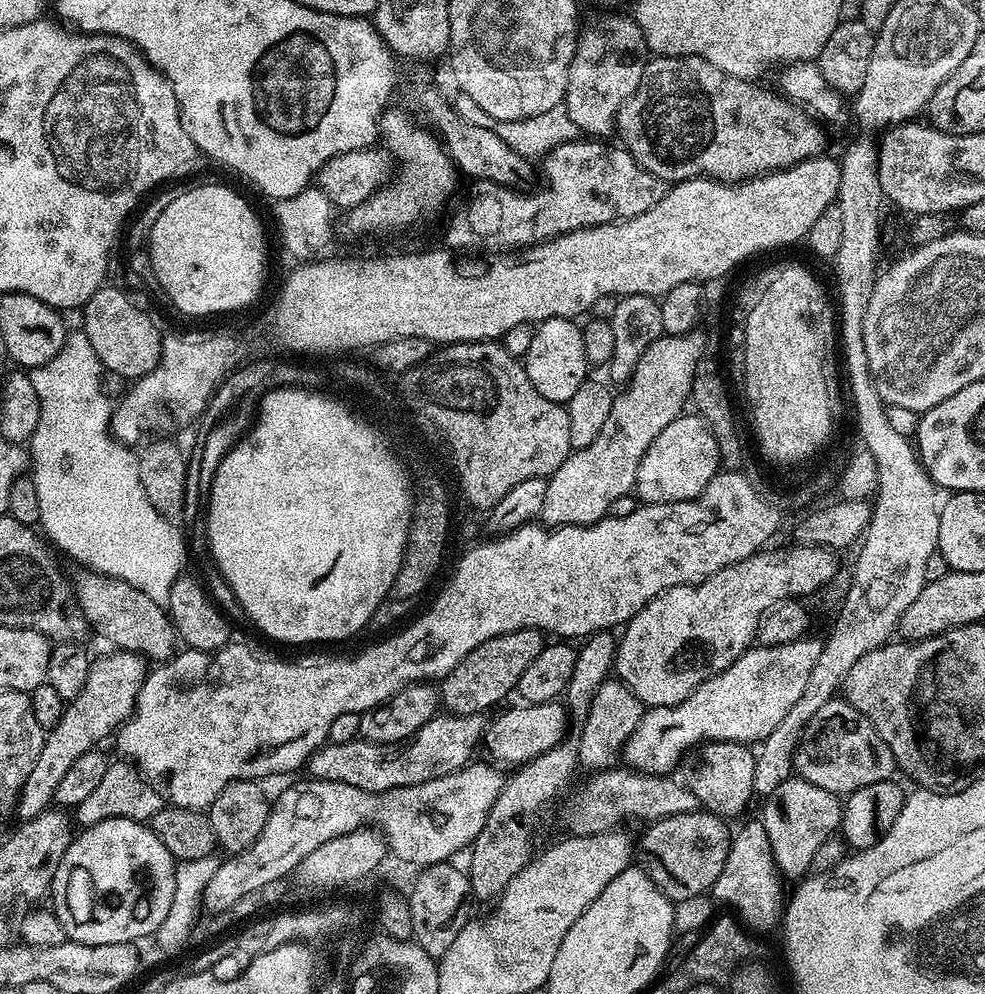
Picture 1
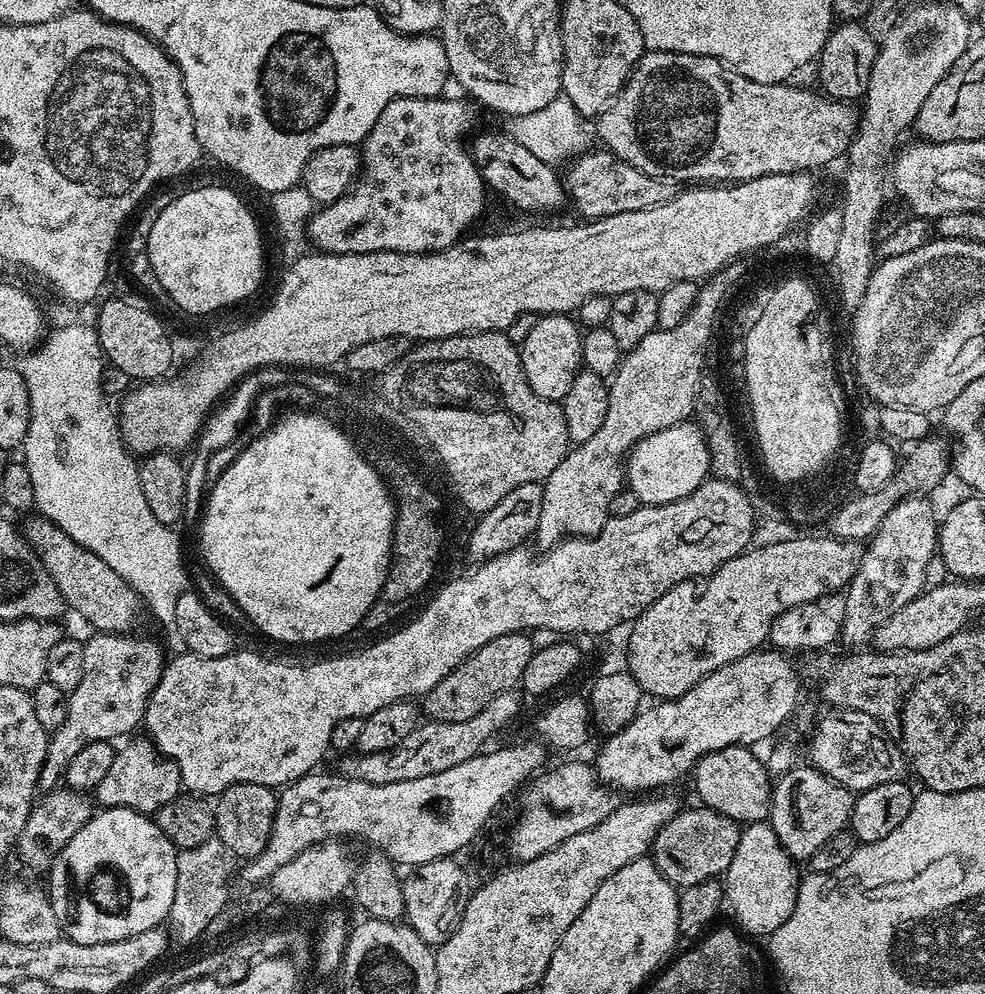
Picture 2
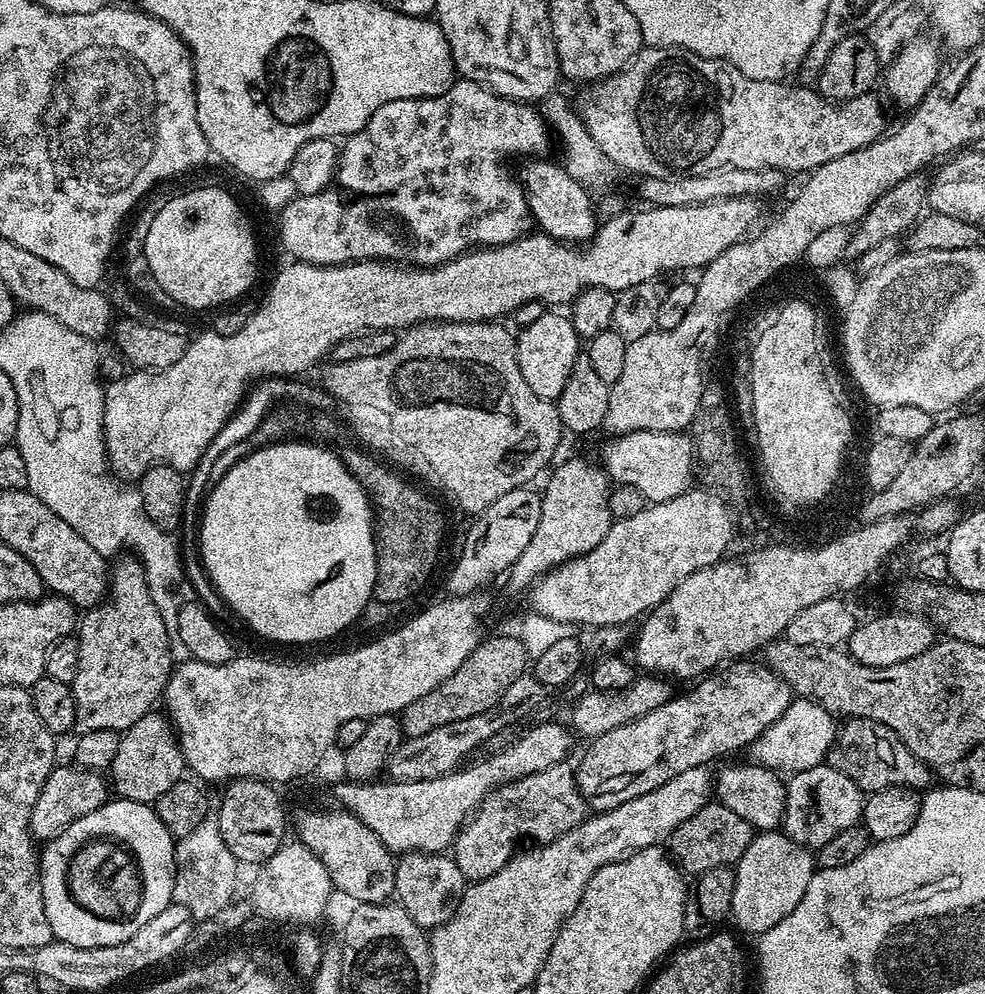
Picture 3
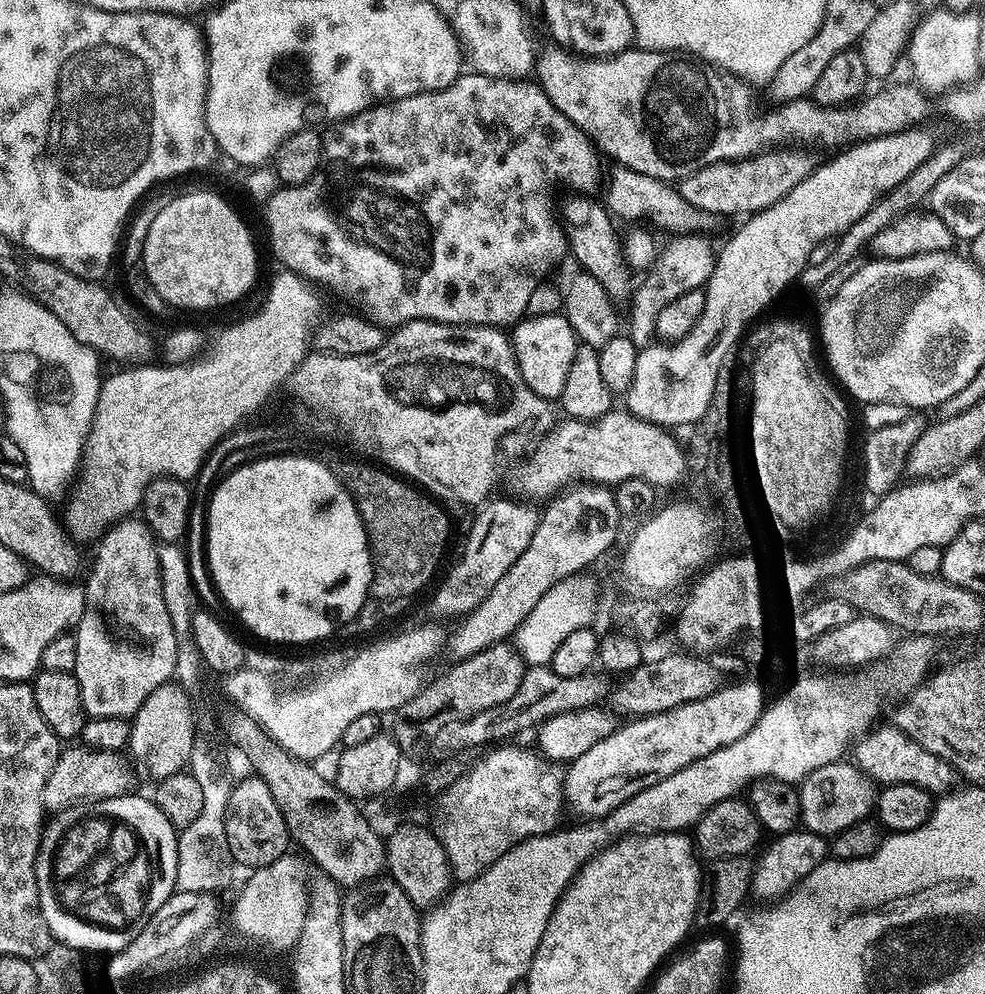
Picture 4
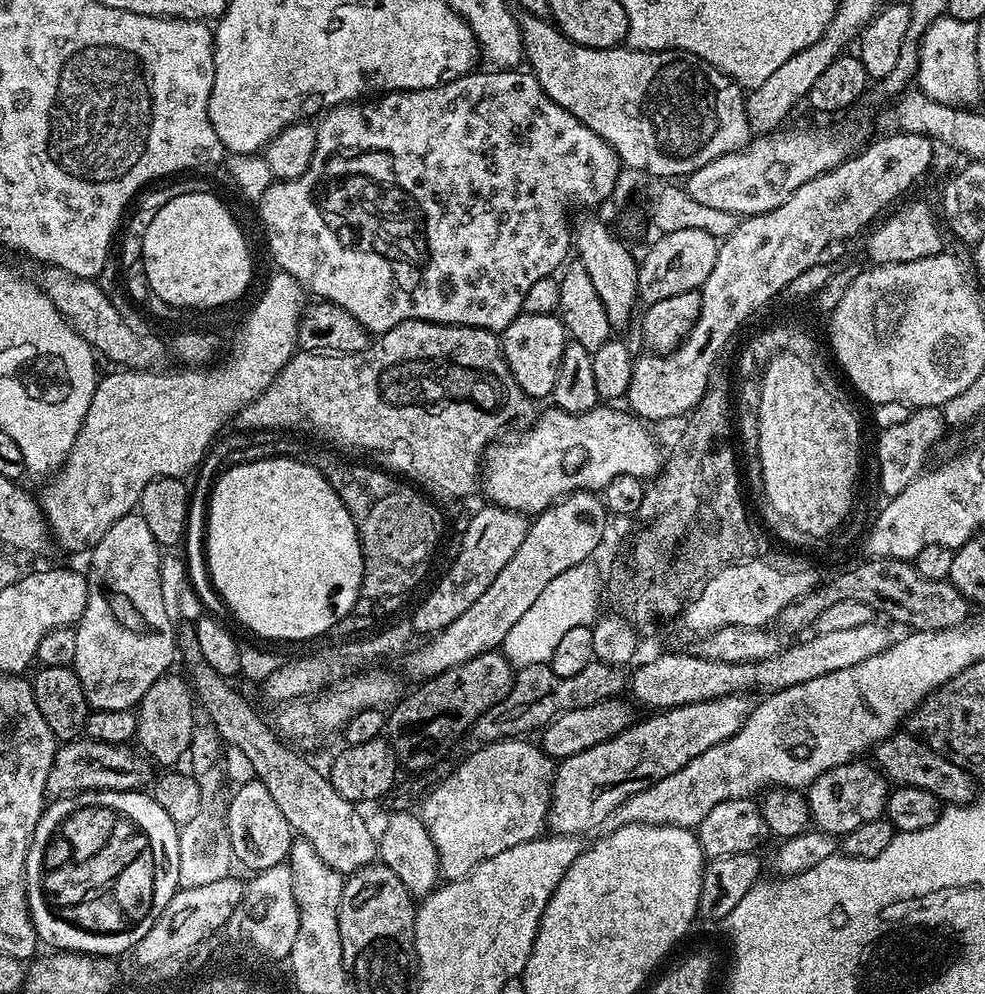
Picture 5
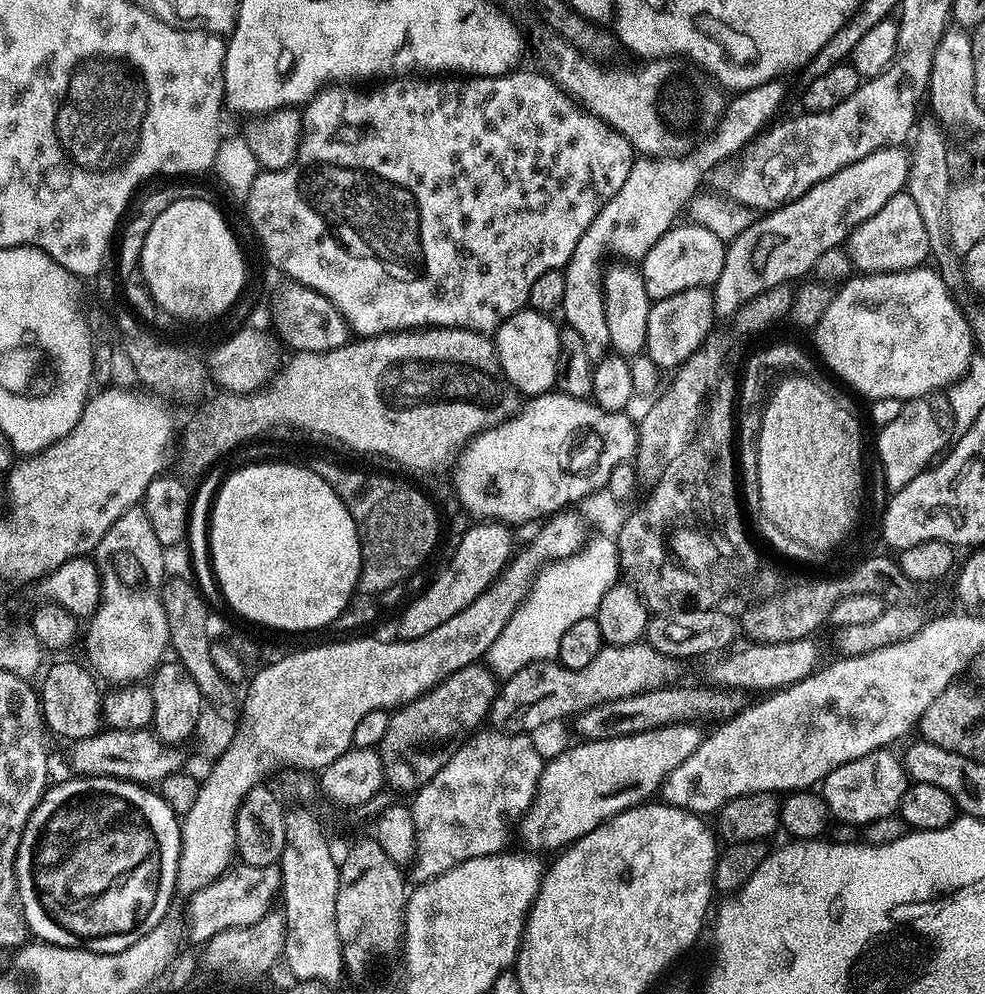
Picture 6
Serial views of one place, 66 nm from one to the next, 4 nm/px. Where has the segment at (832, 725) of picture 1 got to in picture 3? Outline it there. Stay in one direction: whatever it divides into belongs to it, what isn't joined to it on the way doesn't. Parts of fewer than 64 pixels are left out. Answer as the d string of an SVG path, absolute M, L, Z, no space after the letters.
M848 718L843 721L836 734L836 743L828 754L827 763L842 770L842 774L849 776L865 794L890 786L924 790L933 783L931 780L934 780L932 769L923 764L917 756L910 754L910 750L900 741L898 734L894 734L894 730L876 723L875 720L863 718Z

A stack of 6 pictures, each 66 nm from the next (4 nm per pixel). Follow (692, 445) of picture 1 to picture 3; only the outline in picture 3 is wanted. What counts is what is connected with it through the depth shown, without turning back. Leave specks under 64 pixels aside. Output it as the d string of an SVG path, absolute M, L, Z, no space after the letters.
M683 431L621 432L605 446L602 467L616 484L638 486L645 501L661 504L686 490L689 457Z

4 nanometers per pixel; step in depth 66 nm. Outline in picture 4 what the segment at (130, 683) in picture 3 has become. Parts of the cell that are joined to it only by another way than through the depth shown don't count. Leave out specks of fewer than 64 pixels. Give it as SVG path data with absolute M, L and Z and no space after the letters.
M136 518L117 521L103 533L99 544L88 584L83 585L84 613L74 629L78 646L74 675L78 690L82 690L85 717L123 721L135 716L142 702L146 702L158 686L169 683L175 677L176 639L162 594L159 551L147 525Z

